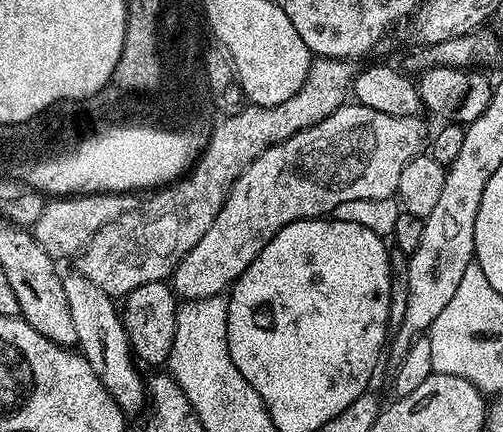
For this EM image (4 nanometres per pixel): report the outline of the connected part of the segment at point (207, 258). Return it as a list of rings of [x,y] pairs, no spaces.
[[[346,102],[335,109],[327,118],[323,118],[323,122],[319,122],[315,126],[311,126],[307,130],[303,130],[299,134],[295,134],[291,138],[271,146],[263,154],[259,154],[259,158],[255,158],[255,162],[251,162],[251,166],[244,168],[239,174],[237,181],[231,186],[231,190],[227,194],[227,198],[223,202],[215,222],[211,222],[211,230],[207,230],[207,234],[203,234],[203,238],[199,238],[199,242],[195,242],[192,250],[187,255],[182,256],[177,267],[173,269],[171,277],[173,291],[177,293],[182,301],[199,300],[202,296],[215,296],[224,293],[241,277],[243,270],[247,270],[247,266],[251,266],[251,262],[255,262],[255,258],[263,250],[263,246],[267,246],[267,242],[271,242],[271,238],[275,238],[275,234],[279,230],[283,230],[283,226],[287,226],[296,220],[315,220],[328,217],[335,210],[335,206],[340,206],[343,202],[351,202],[355,198],[387,198],[388,196],[393,196],[399,186],[399,174],[403,174],[403,166],[407,166],[407,162],[411,162],[411,158],[419,155],[424,149],[421,148],[424,144],[426,147],[427,132],[425,136],[425,124],[423,121],[424,119],[418,117],[393,117],[391,114],[369,109],[358,102]]]

